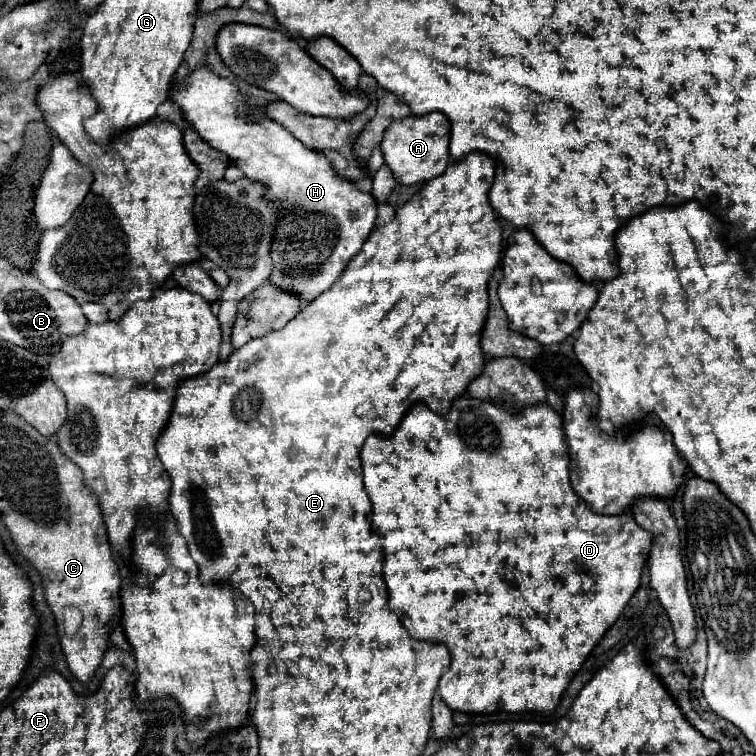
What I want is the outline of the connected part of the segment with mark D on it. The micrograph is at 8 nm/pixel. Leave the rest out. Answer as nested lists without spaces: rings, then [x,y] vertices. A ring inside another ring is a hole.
[[[459,396],[451,402],[447,414],[439,414],[427,408],[427,404],[413,404],[403,416],[401,424],[389,436],[373,434],[367,436],[363,450],[363,476],[365,492],[373,504],[371,532],[379,538],[383,550],[383,580],[389,592],[389,608],[397,614],[403,628],[415,640],[435,640],[445,642],[451,652],[451,666],[439,680],[439,696],[451,710],[481,714],[481,712],[553,712],[567,684],[581,668],[589,652],[619,618],[627,600],[633,596],[641,582],[641,570],[647,562],[651,550],[651,534],[643,530],[631,514],[595,514],[571,488],[569,482],[569,456],[567,444],[563,440],[561,416],[545,402],[535,406],[525,406],[521,410],[507,410],[503,404],[491,400],[479,400],[471,396]],[[583,576],[591,578],[593,588],[583,590]]]

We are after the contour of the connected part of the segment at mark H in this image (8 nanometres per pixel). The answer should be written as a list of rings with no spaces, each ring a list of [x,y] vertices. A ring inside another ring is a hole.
[[[201,68],[199,72],[191,72],[185,82],[189,84],[189,88],[185,92],[173,94],[173,100],[183,110],[185,120],[203,136],[203,140],[207,140],[207,144],[227,154],[245,172],[249,180],[259,180],[267,184],[271,200],[287,200],[283,220],[275,230],[275,244],[271,246],[275,268],[269,280],[273,284],[279,284],[279,288],[299,292],[307,302],[317,298],[341,276],[349,260],[361,250],[363,242],[371,234],[373,224],[377,220],[377,204],[373,196],[369,192],[361,192],[353,182],[339,178],[323,154],[305,148],[295,136],[291,136],[291,132],[263,116],[259,108],[247,104],[247,98],[229,80],[223,80],[211,70]]]

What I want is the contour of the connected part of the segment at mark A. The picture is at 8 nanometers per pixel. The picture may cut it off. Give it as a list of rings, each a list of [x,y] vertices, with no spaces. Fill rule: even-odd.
[[[429,112],[425,116],[407,116],[397,120],[387,128],[381,152],[385,166],[391,170],[395,180],[403,186],[413,186],[419,182],[427,182],[445,172],[449,158],[449,120],[441,112]]]

